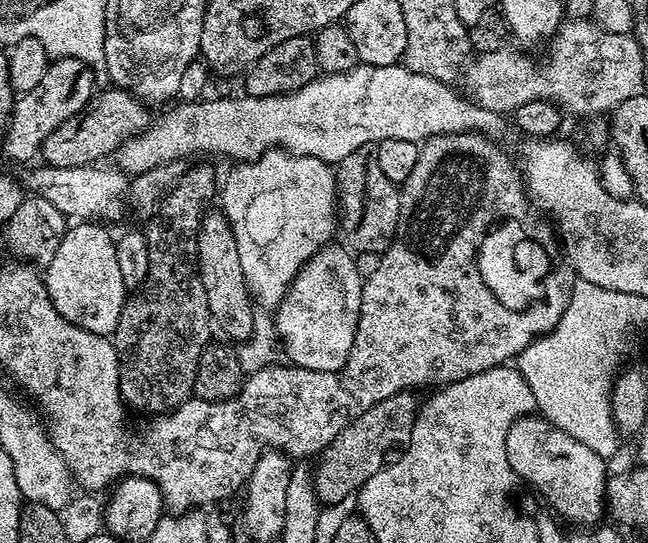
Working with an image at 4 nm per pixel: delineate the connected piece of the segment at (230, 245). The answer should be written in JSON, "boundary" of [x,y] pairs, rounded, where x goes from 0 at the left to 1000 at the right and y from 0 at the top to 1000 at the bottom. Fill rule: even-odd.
{"boundary":[[[343,394],[316,396],[310,407],[309,429],[302,438],[304,494],[312,530],[318,540],[319,564],[324,565],[329,595],[363,630],[375,630],[389,619],[395,580],[390,554],[380,532],[373,488],[367,479],[367,460],[360,438],[358,418]]]}

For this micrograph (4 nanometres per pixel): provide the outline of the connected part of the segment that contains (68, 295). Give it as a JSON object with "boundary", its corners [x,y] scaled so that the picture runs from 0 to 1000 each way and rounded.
{"boundary":[[[148,409],[113,411],[90,446],[90,460],[65,506],[68,529],[96,589],[145,619],[171,621],[191,575],[194,532],[182,499],[179,442],[154,418],[160,416]]]}

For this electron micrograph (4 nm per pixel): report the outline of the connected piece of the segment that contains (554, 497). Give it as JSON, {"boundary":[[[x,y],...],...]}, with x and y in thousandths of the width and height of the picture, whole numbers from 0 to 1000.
{"boundary":[[[823,764],[796,773],[793,785],[787,785],[787,799],[781,799],[781,836],[798,880],[810,884],[867,956],[895,965],[889,969],[920,969],[927,963],[926,948],[934,948],[935,943],[935,901],[941,877],[941,869],[932,864],[934,842],[917,836],[844,773],[826,770]]]}

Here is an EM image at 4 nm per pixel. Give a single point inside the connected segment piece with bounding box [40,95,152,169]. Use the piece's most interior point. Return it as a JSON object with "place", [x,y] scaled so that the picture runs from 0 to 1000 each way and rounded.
{"place":[123,262]}

